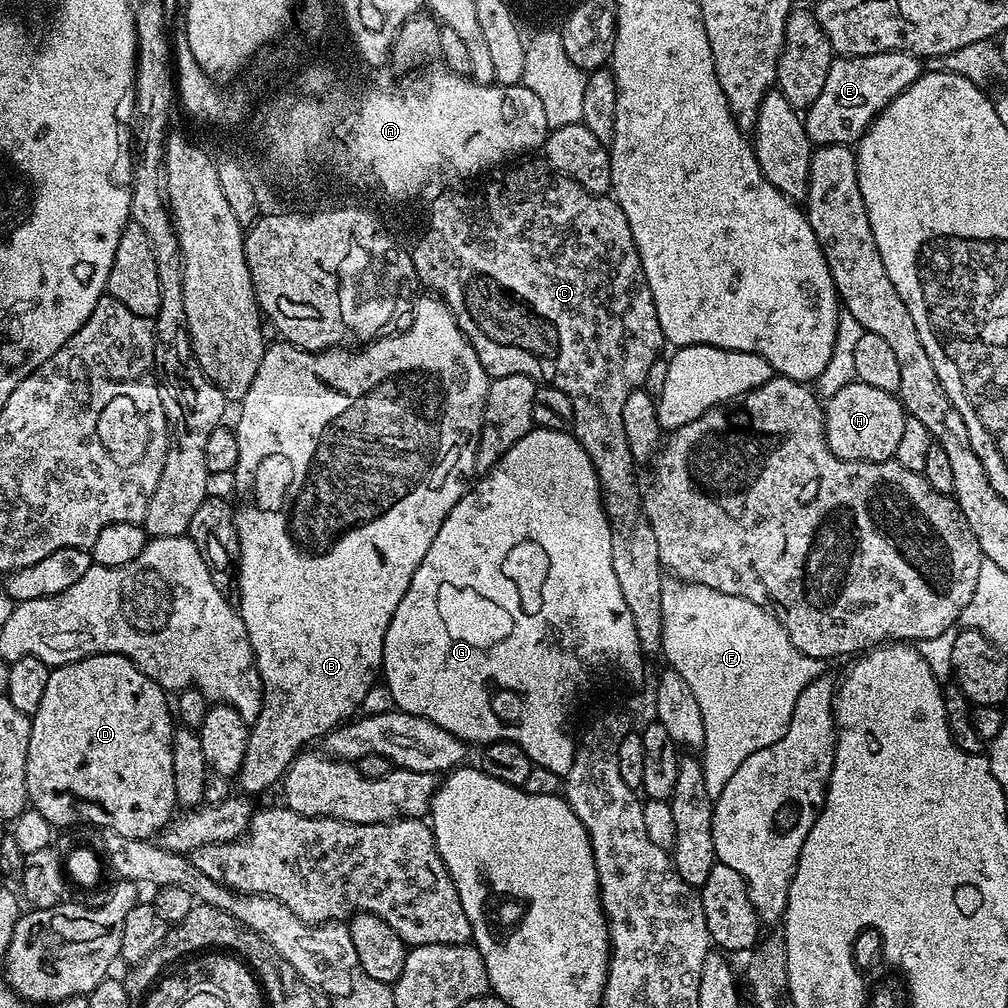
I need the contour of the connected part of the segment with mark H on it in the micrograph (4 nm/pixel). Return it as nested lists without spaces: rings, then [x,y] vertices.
[[[853,382],[827,397],[823,410],[826,442],[838,458],[882,462],[895,457],[906,413],[893,393],[878,390],[878,386]]]

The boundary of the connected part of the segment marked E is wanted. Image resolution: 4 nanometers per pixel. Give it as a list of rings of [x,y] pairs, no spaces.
[[[883,52],[869,56],[841,56],[833,59],[830,74],[826,74],[826,86],[822,86],[822,94],[814,98],[814,102],[806,110],[803,117],[804,129],[813,145],[846,144],[855,145],[864,135],[876,115],[882,111],[889,102],[898,98],[898,94],[906,91],[922,71],[921,57],[912,56],[909,52]]]

